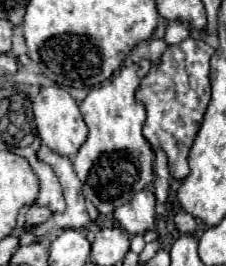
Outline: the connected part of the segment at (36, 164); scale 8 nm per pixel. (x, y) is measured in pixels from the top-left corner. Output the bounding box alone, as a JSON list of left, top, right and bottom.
[31,159,65,211]

